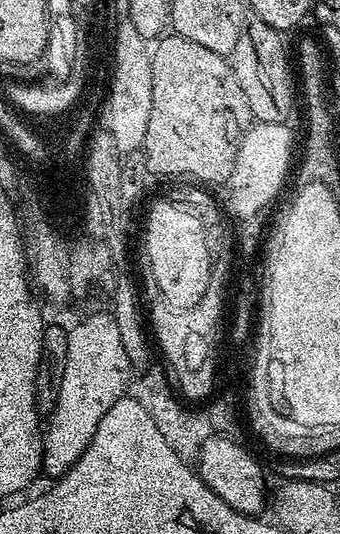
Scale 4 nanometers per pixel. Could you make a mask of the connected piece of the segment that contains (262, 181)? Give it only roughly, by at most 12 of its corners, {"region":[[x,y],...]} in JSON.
{"region":[[253,124],[226,183],[239,219],[281,196],[290,127]]}

